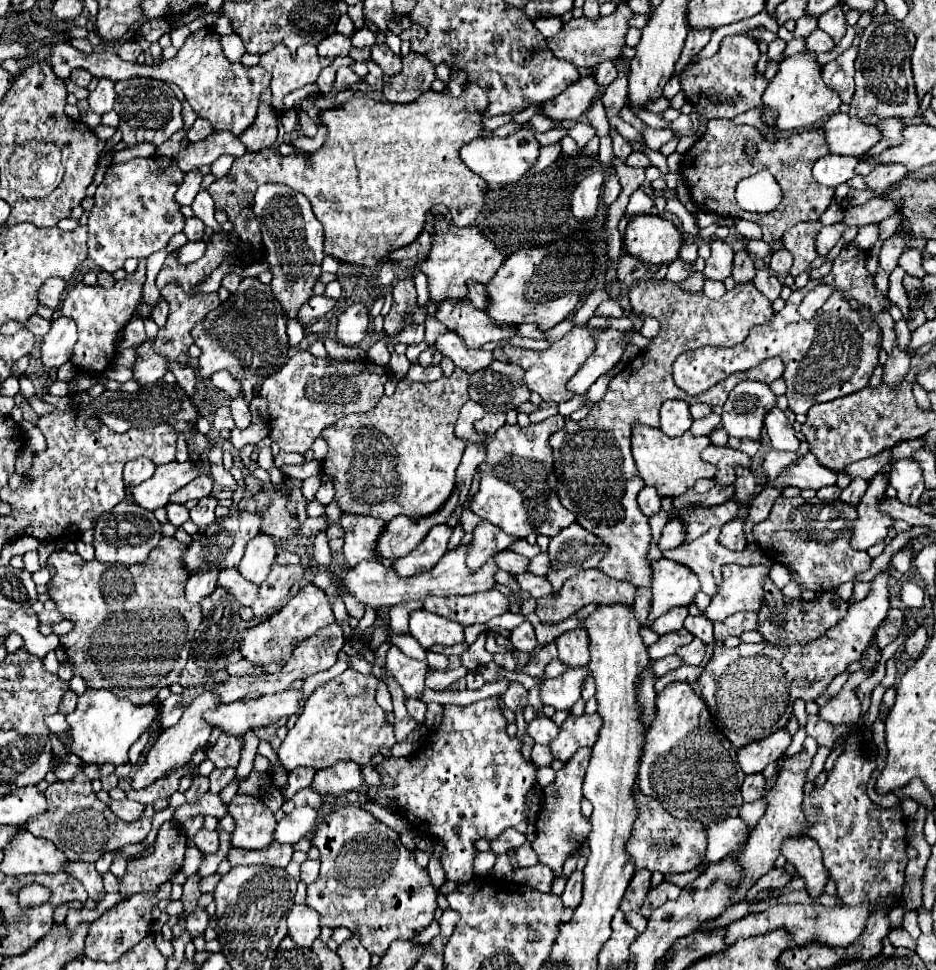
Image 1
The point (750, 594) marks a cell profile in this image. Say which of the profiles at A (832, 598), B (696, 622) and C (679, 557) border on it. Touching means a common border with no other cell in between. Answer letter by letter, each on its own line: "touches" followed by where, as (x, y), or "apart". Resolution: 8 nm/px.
A: touches (762, 594)
B: touches (706, 617)
C: touches (740, 566)

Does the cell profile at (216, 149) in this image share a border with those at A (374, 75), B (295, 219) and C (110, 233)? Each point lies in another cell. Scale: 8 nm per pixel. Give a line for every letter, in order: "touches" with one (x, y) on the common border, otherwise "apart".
A: apart
B: apart
C: touches (178, 166)

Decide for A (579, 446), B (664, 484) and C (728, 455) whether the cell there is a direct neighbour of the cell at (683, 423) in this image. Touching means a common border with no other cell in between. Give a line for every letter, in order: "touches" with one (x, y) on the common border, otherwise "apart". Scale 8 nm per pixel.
A: touches (667, 400)
B: touches (671, 436)
C: apart

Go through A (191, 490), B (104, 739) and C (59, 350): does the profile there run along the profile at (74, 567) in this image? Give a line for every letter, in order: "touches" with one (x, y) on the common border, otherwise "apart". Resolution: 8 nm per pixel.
A: apart
B: touches (119, 696)
C: apart

